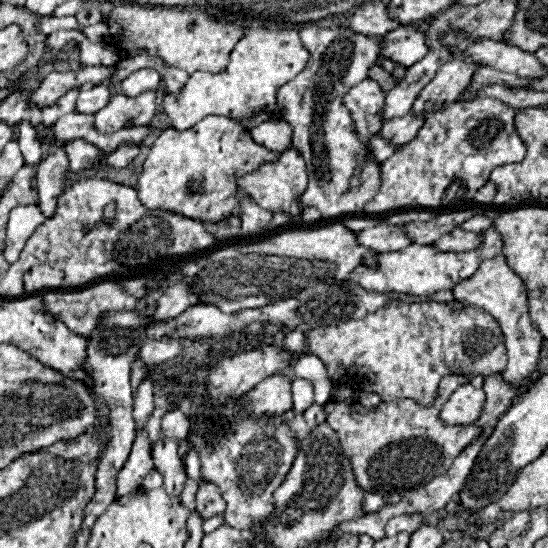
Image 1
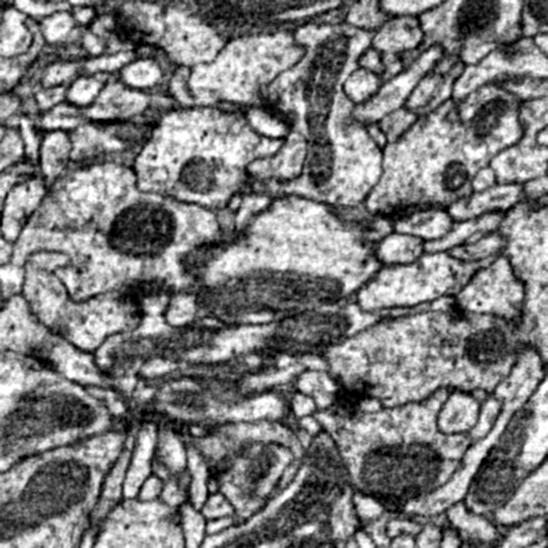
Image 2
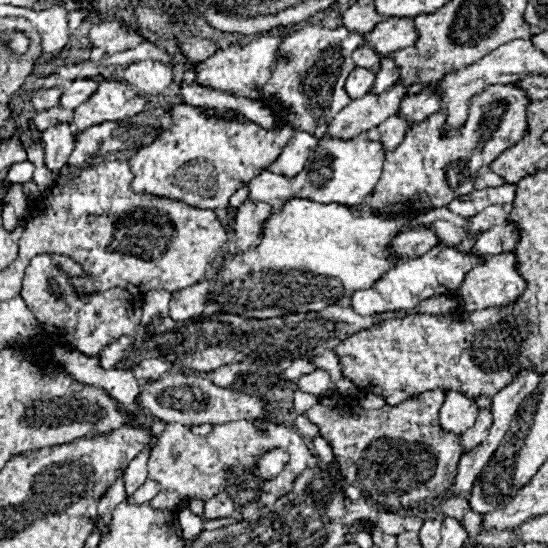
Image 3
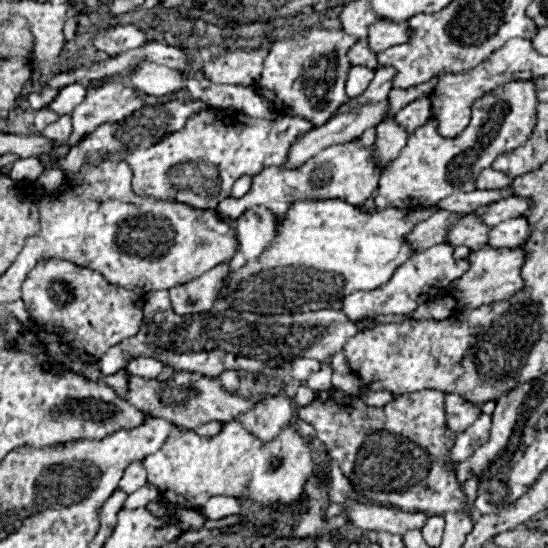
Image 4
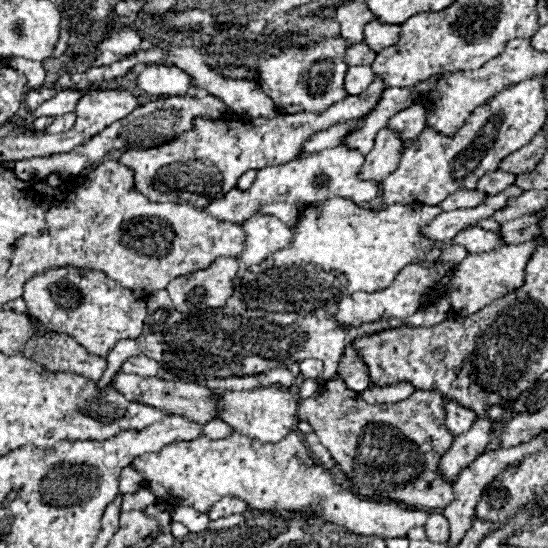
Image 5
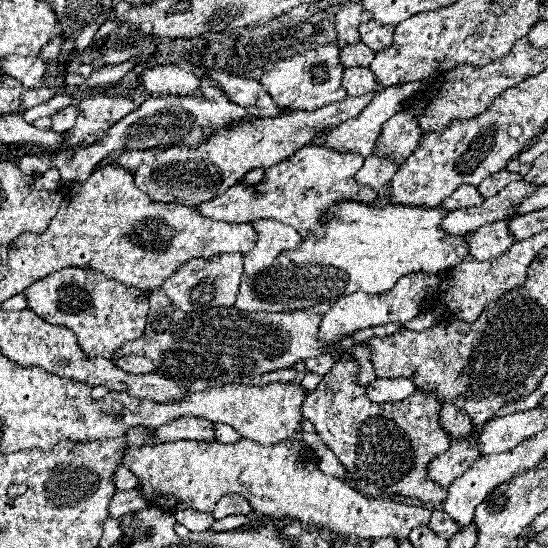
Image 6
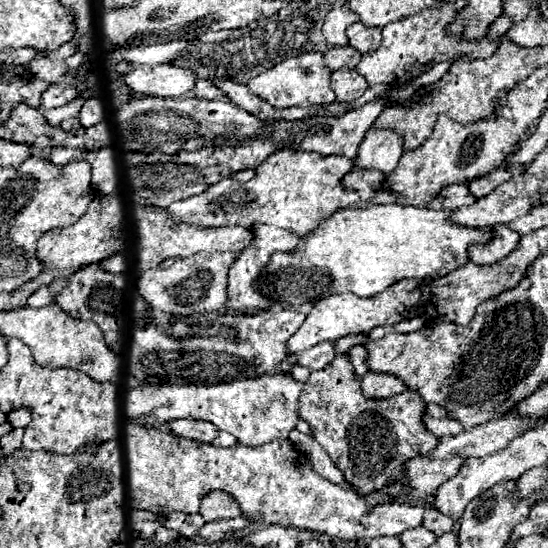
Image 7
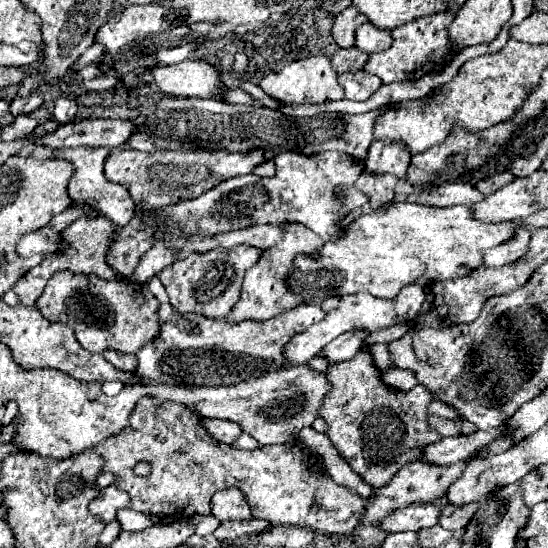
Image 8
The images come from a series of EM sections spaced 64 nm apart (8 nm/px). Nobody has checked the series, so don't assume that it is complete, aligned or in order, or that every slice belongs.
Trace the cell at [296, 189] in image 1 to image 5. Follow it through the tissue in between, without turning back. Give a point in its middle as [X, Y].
[331, 137]

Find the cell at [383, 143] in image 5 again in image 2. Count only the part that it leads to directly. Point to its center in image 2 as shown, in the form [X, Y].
[393, 125]

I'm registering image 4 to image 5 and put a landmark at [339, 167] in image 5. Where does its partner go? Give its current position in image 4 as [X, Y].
[339, 167]

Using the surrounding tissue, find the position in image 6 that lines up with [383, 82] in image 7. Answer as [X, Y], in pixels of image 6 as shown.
[394, 81]

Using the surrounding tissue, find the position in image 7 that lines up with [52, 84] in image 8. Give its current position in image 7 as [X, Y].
[78, 82]

